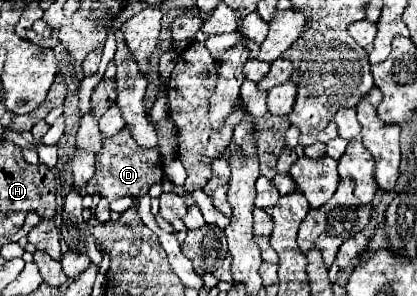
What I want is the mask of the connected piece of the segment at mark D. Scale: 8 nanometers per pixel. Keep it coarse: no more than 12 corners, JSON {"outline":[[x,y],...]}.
{"outline":[[129,126],[103,142],[87,194],[141,198],[163,180]]}

